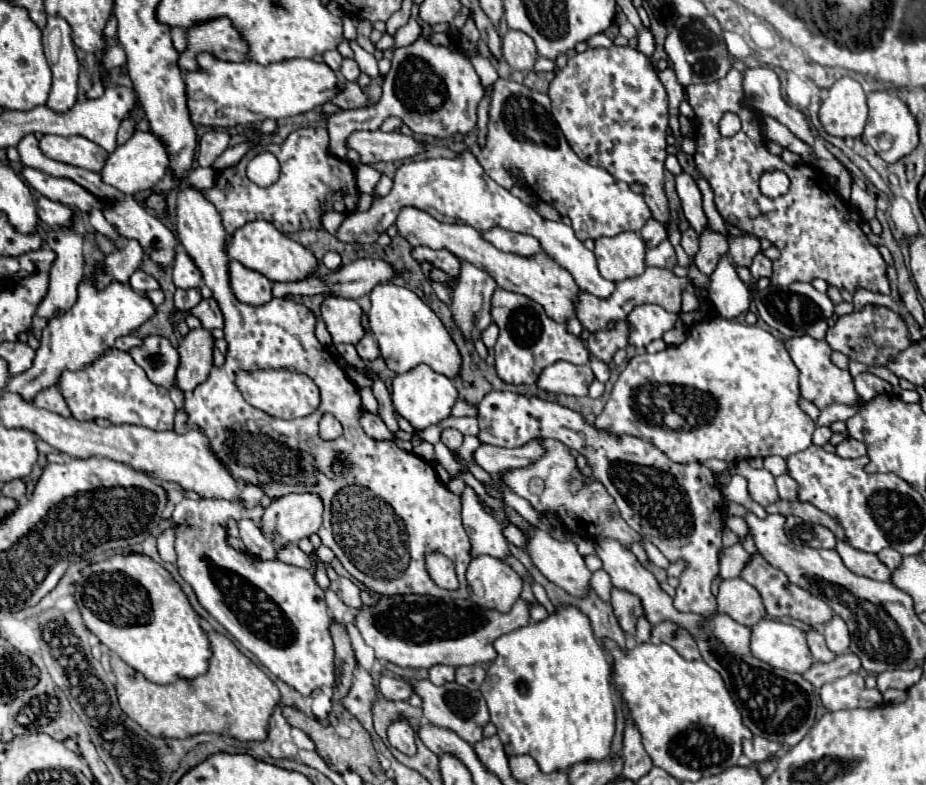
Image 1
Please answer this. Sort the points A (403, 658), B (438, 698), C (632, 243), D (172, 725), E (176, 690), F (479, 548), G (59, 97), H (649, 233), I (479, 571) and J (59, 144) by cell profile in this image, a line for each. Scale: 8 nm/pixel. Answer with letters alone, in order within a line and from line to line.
A
B
C
D E
F
G
H
I
J

